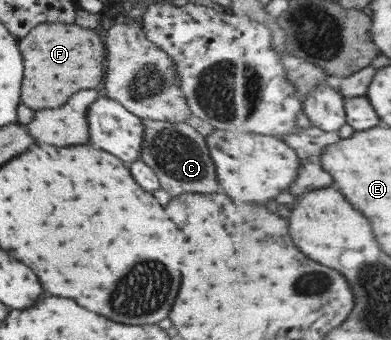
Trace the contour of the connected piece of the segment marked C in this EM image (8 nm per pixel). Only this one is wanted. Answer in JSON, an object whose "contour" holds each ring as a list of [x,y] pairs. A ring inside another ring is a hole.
{"contour":[[[150,119],[142,121],[144,134],[140,159],[156,172],[162,188],[170,196],[178,196],[184,192],[206,194],[222,191],[217,180],[216,165],[203,135],[186,122],[171,123]]]}

